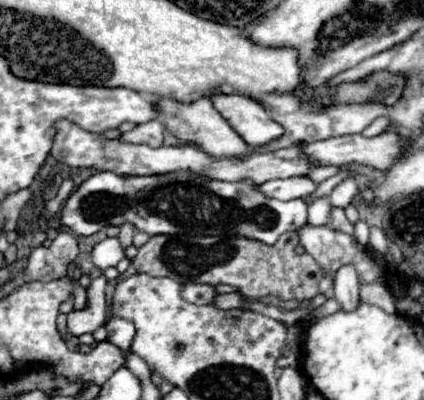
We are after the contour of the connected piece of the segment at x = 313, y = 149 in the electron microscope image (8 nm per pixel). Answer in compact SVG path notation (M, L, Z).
M386 131L378 137L372 137L372 139L366 139L364 135L344 135L344 137L330 137L330 139L324 139L324 141L314 141L314 143L300 143L298 145L304 153L304 157L308 159L310 165L320 165L320 167L326 167L326 165L346 165L346 163L352 163L352 161L358 161L358 163L364 163L364 165L370 165L374 169L388 169L388 161L396 161L396 157L400 157L402 153L402 145L400 145L400 137L396 137L396 131Z

